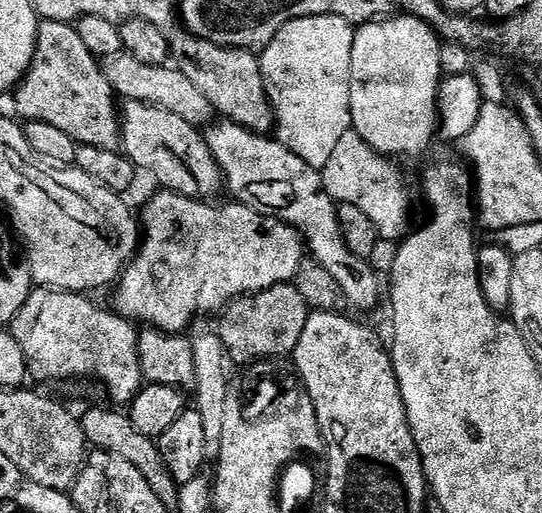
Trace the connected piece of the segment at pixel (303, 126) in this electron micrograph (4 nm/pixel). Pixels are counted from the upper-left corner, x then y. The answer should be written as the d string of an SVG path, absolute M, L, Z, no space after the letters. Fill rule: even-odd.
M298 17L261 50L259 66L275 112L274 136L297 159L322 170L337 143L352 132L349 87L356 26L340 17Z

